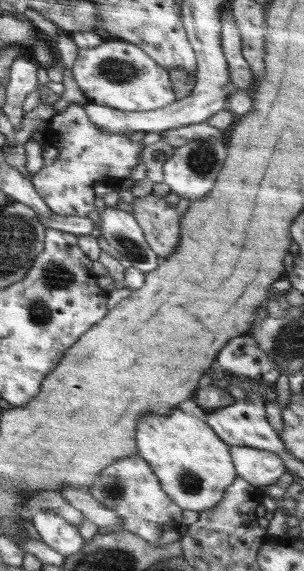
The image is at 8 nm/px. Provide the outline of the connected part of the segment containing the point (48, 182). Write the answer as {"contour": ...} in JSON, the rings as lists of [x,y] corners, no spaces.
{"contour":[[[69,104],[64,111],[54,112],[46,130],[47,144],[58,149],[58,156],[52,164],[44,165],[36,174],[32,175],[36,193],[44,200],[44,203],[58,215],[86,217],[93,215],[96,207],[94,205],[94,183],[106,177],[110,171],[116,171],[118,177],[130,177],[132,168],[138,163],[137,154],[146,146],[142,141],[132,142],[130,134],[110,133],[94,125],[86,115],[80,104]]]}

